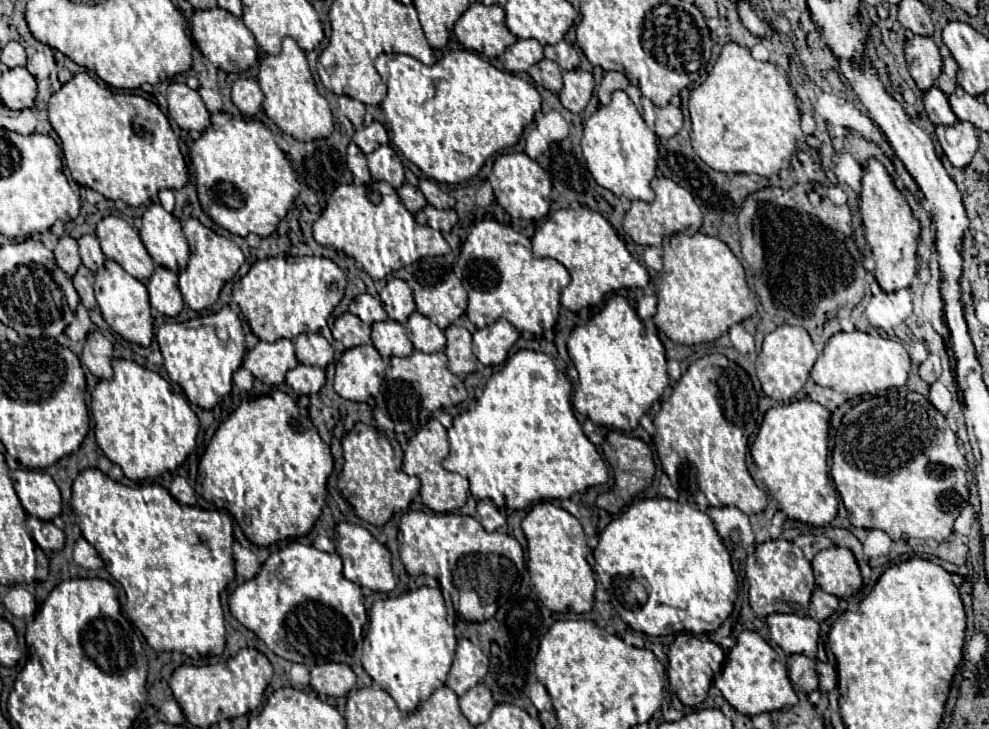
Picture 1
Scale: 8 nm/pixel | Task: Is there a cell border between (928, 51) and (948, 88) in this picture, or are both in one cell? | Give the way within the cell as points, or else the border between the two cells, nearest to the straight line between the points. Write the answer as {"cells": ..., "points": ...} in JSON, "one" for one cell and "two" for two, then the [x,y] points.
{"cells":"two","points":[[936,86],[936,80],[941,76],[943,68],[943,60],[939,51],[940,48]]}

